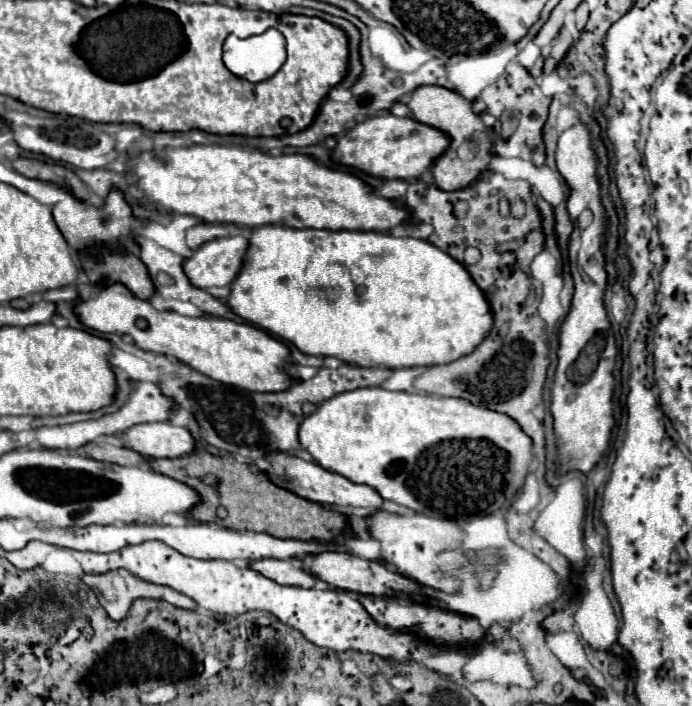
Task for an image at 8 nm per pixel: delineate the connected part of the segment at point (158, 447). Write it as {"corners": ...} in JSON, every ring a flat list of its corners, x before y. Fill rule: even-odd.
{"corners":[[168,421,134,425,118,435,126,447,160,459,160,457,186,457,194,453,194,437,186,427,176,427]]}

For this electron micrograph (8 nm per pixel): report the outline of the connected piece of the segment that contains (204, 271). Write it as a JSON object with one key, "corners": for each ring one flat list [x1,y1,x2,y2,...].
{"corners":[[242,235,214,239,184,261,184,271,192,285,200,289,230,285,242,269,248,247,250,243]]}

